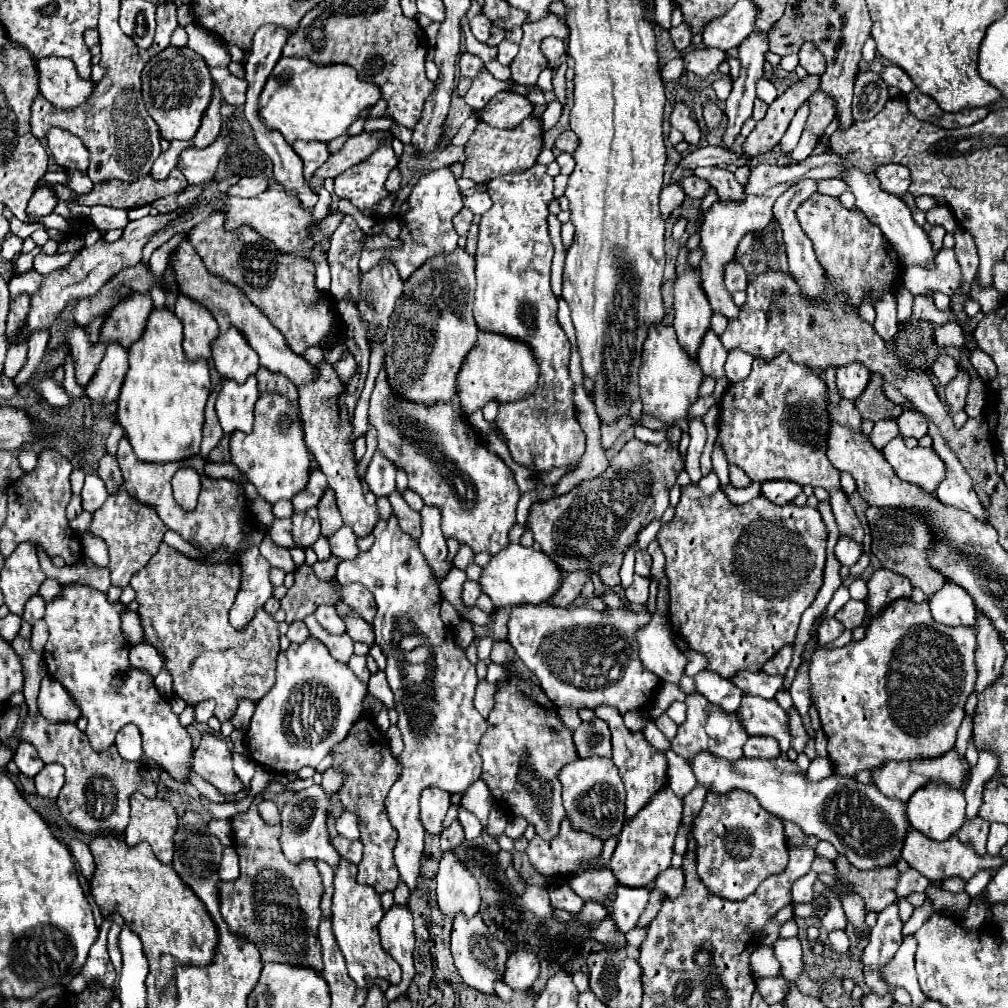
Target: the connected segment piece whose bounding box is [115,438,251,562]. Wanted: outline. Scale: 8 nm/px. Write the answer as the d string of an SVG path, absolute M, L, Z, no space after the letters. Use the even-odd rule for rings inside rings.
M123 438L119 442L119 450L117 450L115 458L119 462L119 468L121 468L121 474L123 474L123 480L125 480L125 490L135 500L139 500L141 504L147 504L147 506L155 508L155 512L167 524L167 528L181 534L195 548L207 552L205 562L231 560L231 554L237 550L237 546L243 542L243 538L251 532L249 522L247 522L249 506L247 506L247 502L241 494L239 484L233 482L233 480L225 480L225 478L221 478L221 480L211 480L207 476L203 478L205 462L203 462L201 456L193 456L193 458L187 458L187 460L163 464L141 462L133 454L133 448L131 448L129 440ZM179 468L195 468L201 476L201 502L197 502L197 508L193 512L185 512L181 506L177 506L175 498L173 498L171 478Z

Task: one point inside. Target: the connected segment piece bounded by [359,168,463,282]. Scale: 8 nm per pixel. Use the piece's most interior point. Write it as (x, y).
(426, 230)

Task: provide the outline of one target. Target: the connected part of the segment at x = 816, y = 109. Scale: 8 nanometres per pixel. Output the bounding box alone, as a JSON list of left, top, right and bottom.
[791,90,835,162]

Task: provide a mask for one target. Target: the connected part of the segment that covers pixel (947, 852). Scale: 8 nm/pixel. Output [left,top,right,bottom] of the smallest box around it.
[903,828,1003,882]

